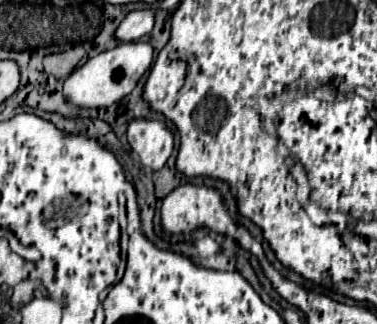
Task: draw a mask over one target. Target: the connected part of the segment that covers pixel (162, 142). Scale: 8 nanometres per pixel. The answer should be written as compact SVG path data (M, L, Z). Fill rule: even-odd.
M133 118L127 128L127 140L143 166L151 170L163 168L175 146L175 138L167 122L153 118Z

